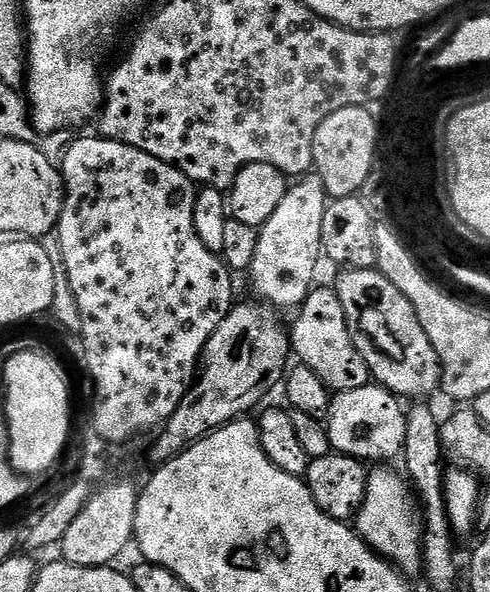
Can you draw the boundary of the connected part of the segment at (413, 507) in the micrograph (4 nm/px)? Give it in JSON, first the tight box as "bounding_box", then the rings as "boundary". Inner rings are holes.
{"bounding_box":[355,467,423,574],"boundary":[[[377,467],[370,472],[365,498],[355,518],[355,532],[373,552],[392,561],[402,573],[420,574],[423,569],[421,514],[417,498],[411,492],[406,478],[398,473],[392,473],[389,467]]]}

